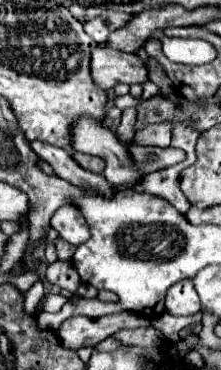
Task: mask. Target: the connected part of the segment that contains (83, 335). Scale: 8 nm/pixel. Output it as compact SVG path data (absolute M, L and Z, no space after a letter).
M130 311L104 315L104 317L96 317L96 319L76 315L76 317L66 319L60 325L60 329L56 331L56 335L60 337L60 343L64 349L78 351L82 347L94 347L102 339L110 337L116 329L148 327L148 325L150 325L148 317L142 317L142 315L136 315Z

